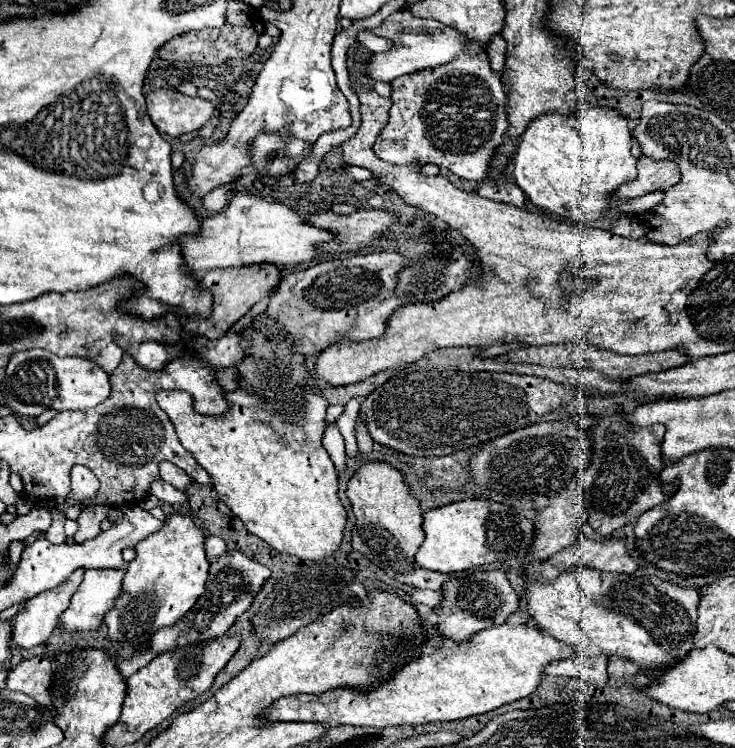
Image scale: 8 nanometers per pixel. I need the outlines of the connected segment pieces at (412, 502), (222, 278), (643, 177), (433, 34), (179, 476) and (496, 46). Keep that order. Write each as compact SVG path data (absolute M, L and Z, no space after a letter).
M362 463L358 473L348 481L346 493L352 501L352 511L356 515L356 525L352 529L352 547L364 553L372 563L376 563L400 583L418 589L442 591L450 575L420 569L420 565L416 565L414 555L424 541L422 513L418 501L404 485L402 475L386 463Z
M252 263L252 265L240 265L240 267L228 267L228 269L210 269L200 285L204 289L210 289L214 295L214 313L210 321L198 323L198 319L184 319L182 327L186 331L194 331L198 335L204 335L208 339L222 337L238 319L242 319L260 299L270 297L270 293L280 285L282 271L272 263Z
M640 157L638 163L638 175L634 181L628 181L620 185L616 193L612 193L612 203L618 199L634 199L646 193L654 193L656 189L664 191L670 185L676 185L680 181L680 169L674 161L652 161L648 157Z
M400 9L398 13L390 15L382 27L372 29L380 37L388 37L394 41L394 47L386 53L374 53L368 61L368 67L364 73L370 79L382 79L382 81L392 81L396 77L402 77L406 73L414 73L420 69L434 69L440 65L446 65L448 61L454 61L460 51L468 47L468 39L464 39L462 33L448 25L440 25L438 21L432 19L422 19L422 17L412 17L410 9Z
M168 461L160 463L160 477L162 477L166 483L174 485L176 489L180 489L180 491L186 491L186 489L190 487L190 483L192 483L192 479L190 479L180 467L176 467L176 465L168 463Z
M500 33L492 37L492 41L488 45L488 55L490 55L492 69L502 73L504 67L506 67L506 63L504 63L506 61L506 41L504 41L504 37Z

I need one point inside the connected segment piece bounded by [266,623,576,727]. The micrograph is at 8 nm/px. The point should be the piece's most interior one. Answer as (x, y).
(505, 663)

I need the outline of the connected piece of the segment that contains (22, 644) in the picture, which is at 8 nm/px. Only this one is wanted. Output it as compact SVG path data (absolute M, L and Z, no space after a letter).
M76 569L66 583L58 585L56 589L50 589L50 591L44 591L36 597L32 597L32 601L26 601L26 605L10 619L12 623L12 639L10 639L10 647L20 647L20 649L32 649L36 645L42 645L46 643L46 639L52 635L54 627L56 627L56 619L60 613L64 613L68 609L68 603L70 603L70 597L74 595L74 591L78 589L78 585L82 583L82 575L84 575L84 569Z

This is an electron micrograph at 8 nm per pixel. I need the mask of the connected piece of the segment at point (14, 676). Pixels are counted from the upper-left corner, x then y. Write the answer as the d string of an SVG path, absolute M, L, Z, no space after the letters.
M28 659L22 661L8 673L8 689L20 691L36 699L40 705L52 709L52 685L54 685L54 669L50 659Z

